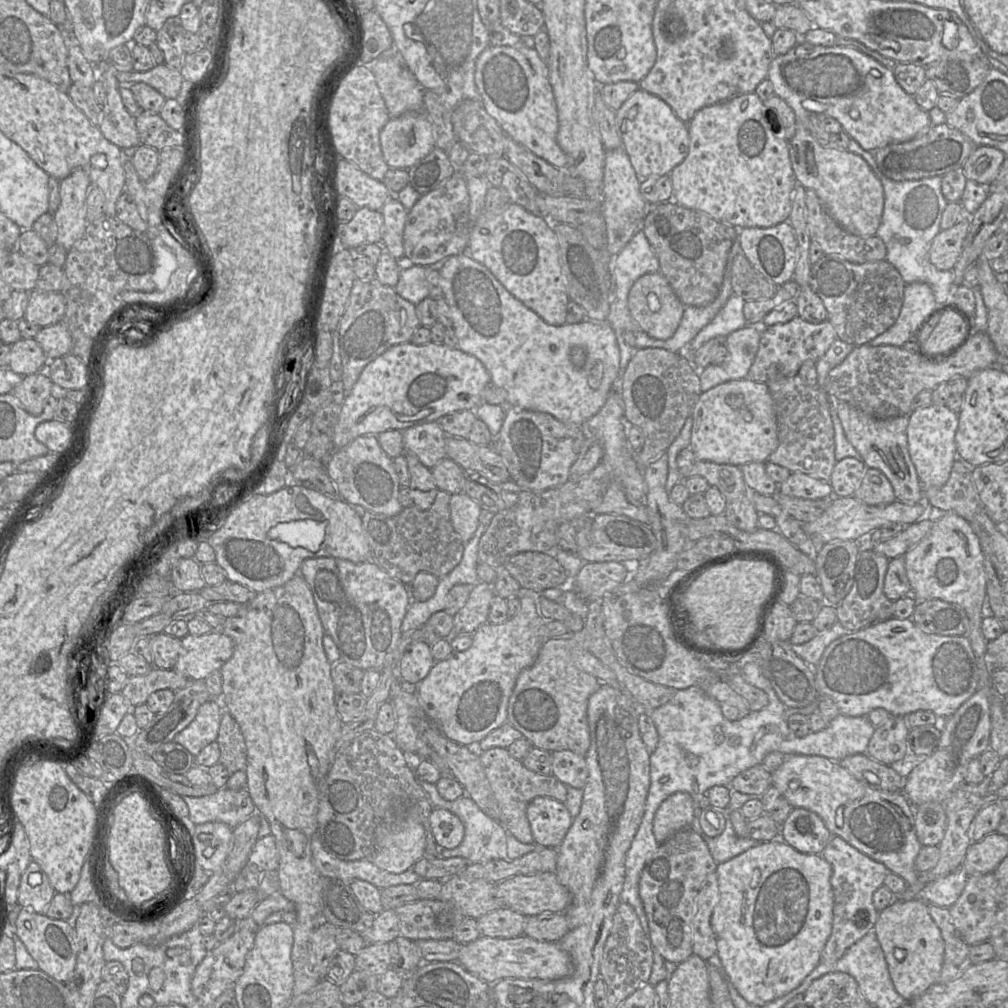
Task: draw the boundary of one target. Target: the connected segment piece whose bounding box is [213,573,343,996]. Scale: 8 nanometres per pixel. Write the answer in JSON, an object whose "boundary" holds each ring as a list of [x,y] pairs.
{"boundary":[[[297,573],[289,581],[287,581],[285,584],[283,584],[279,587],[276,587],[276,588],[268,589],[268,590],[263,591],[261,593],[257,593],[256,597],[253,600],[251,600],[250,602],[247,602],[245,604],[240,604],[240,605],[241,605],[241,607],[240,607],[238,613],[235,616],[226,618],[221,629],[213,630],[213,631],[221,631],[223,634],[229,636],[232,639],[233,645],[234,645],[233,655],[220,669],[220,673],[221,673],[221,677],[222,677],[221,703],[222,703],[225,711],[228,711],[231,714],[231,716],[235,719],[235,721],[238,723],[238,725],[240,727],[240,730],[241,730],[241,733],[243,735],[245,745],[246,745],[246,759],[247,759],[246,789],[248,790],[248,792],[252,798],[252,801],[256,807],[257,814],[263,815],[267,819],[267,821],[269,822],[270,828],[271,828],[271,835],[273,835],[275,838],[276,847],[277,847],[277,850],[279,852],[279,869],[278,869],[279,893],[282,894],[286,899],[291,901],[295,907],[294,912],[296,914],[296,923],[293,925],[294,942],[293,942],[292,951],[291,951],[291,961],[292,961],[293,976],[294,976],[294,985],[293,985],[293,990],[292,990],[292,996],[298,996],[300,994],[308,992],[315,985],[317,985],[317,983],[320,981],[314,977],[310,977],[310,976],[306,975],[307,960],[310,958],[310,941],[309,941],[310,936],[313,933],[313,931],[322,922],[324,922],[323,921],[323,913],[322,913],[322,902],[321,902],[321,897],[320,897],[321,875],[319,874],[319,872],[315,868],[313,861],[312,861],[311,840],[312,840],[313,835],[317,831],[317,812],[318,812],[318,803],[319,803],[319,799],[320,799],[320,793],[322,792],[322,784],[323,784],[323,782],[324,782],[324,780],[325,780],[325,778],[329,772],[329,769],[332,765],[332,762],[334,760],[334,747],[335,747],[335,744],[338,740],[340,734],[341,734],[343,723],[342,723],[342,721],[341,721],[341,719],[337,713],[337,708],[336,708],[336,691],[335,691],[334,683],[333,683],[333,680],[331,677],[332,664],[328,661],[328,659],[326,657],[326,654],[325,654],[325,651],[323,648],[323,643],[322,643],[323,642],[323,636],[326,633],[325,633],[324,628],[322,626],[321,620],[319,618],[317,606],[315,604],[313,595],[312,595],[312,593],[311,593],[311,591],[307,585],[306,581],[303,579],[303,577],[299,573]]]}

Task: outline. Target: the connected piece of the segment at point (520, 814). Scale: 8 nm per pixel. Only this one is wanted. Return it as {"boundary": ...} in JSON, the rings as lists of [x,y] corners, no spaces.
{"boundary":[[[495,747],[484,751],[480,755],[480,761],[500,809],[498,822],[521,843],[534,843],[535,840],[527,818],[528,804],[539,796],[552,797],[565,803],[567,799],[566,785],[553,774],[542,775],[529,770],[522,761],[511,756],[507,748]]]}

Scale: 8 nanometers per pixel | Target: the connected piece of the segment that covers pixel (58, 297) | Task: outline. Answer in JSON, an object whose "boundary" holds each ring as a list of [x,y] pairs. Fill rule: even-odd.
{"boundary":[[[35,289],[29,293],[29,302],[24,318],[44,328],[62,321],[65,310],[66,301],[61,292]]]}

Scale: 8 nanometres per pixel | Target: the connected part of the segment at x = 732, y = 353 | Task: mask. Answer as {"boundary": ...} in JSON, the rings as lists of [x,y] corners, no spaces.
{"boundary":[[[747,324],[724,339],[729,357],[722,364],[709,364],[699,370],[701,391],[705,392],[719,384],[747,378],[756,357],[762,325]]]}

